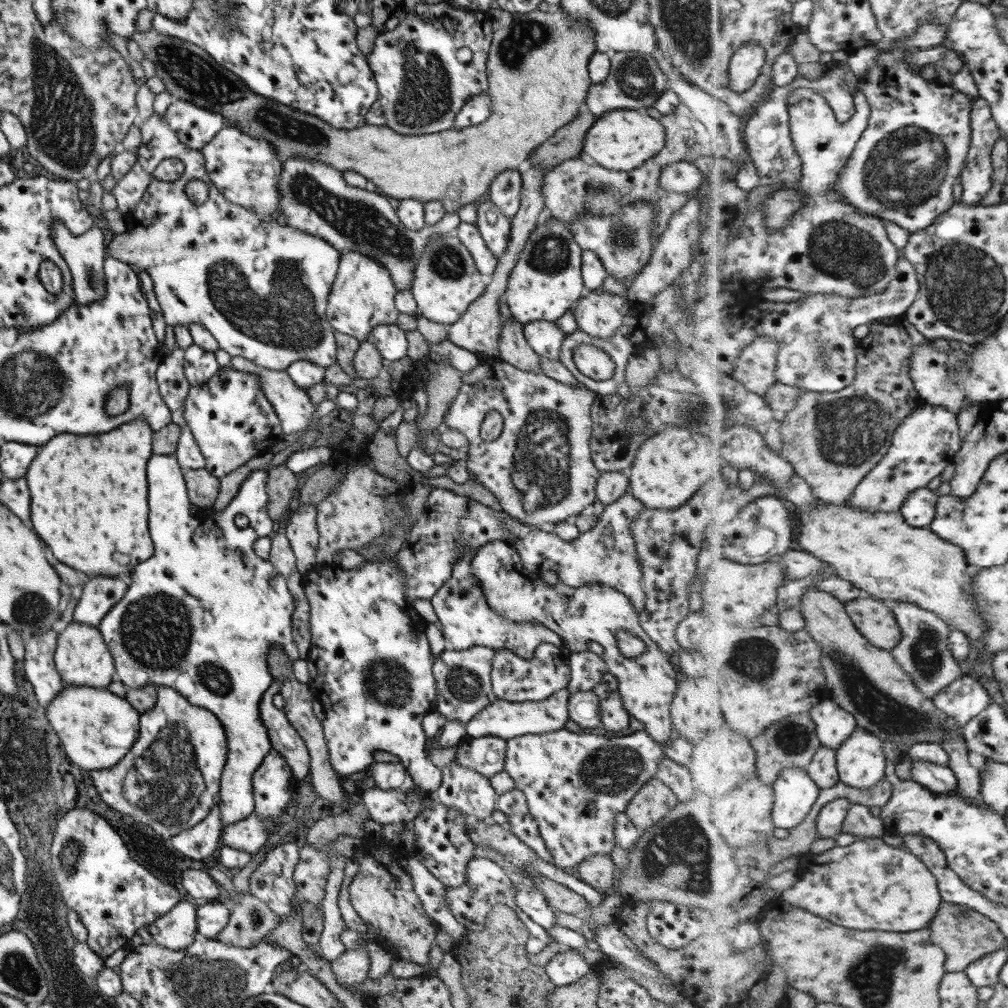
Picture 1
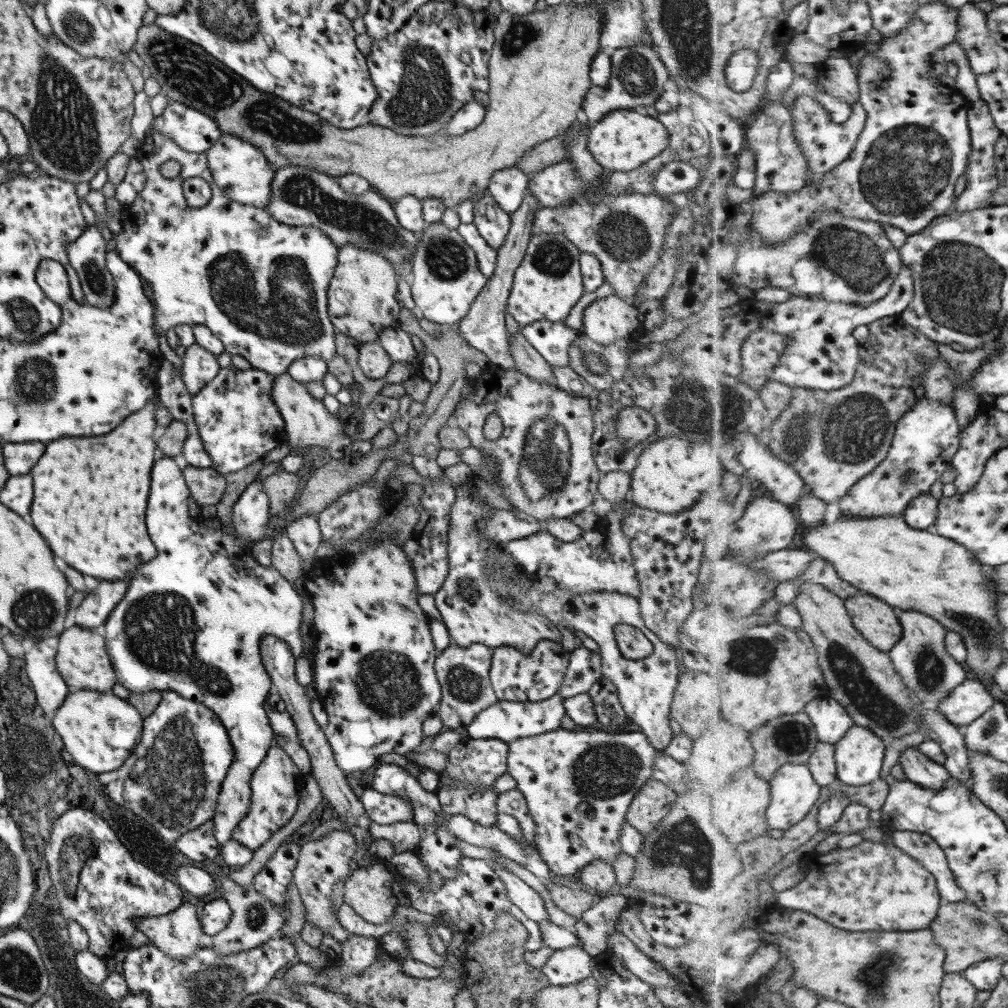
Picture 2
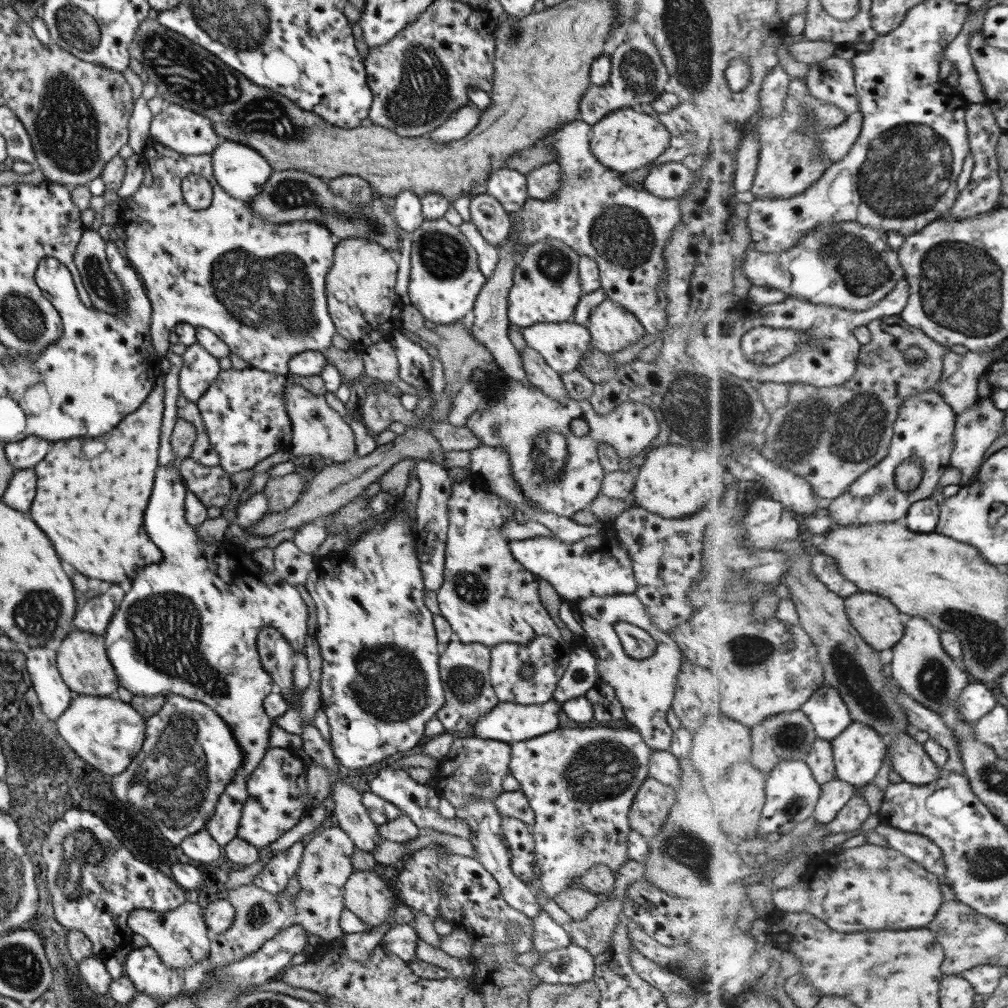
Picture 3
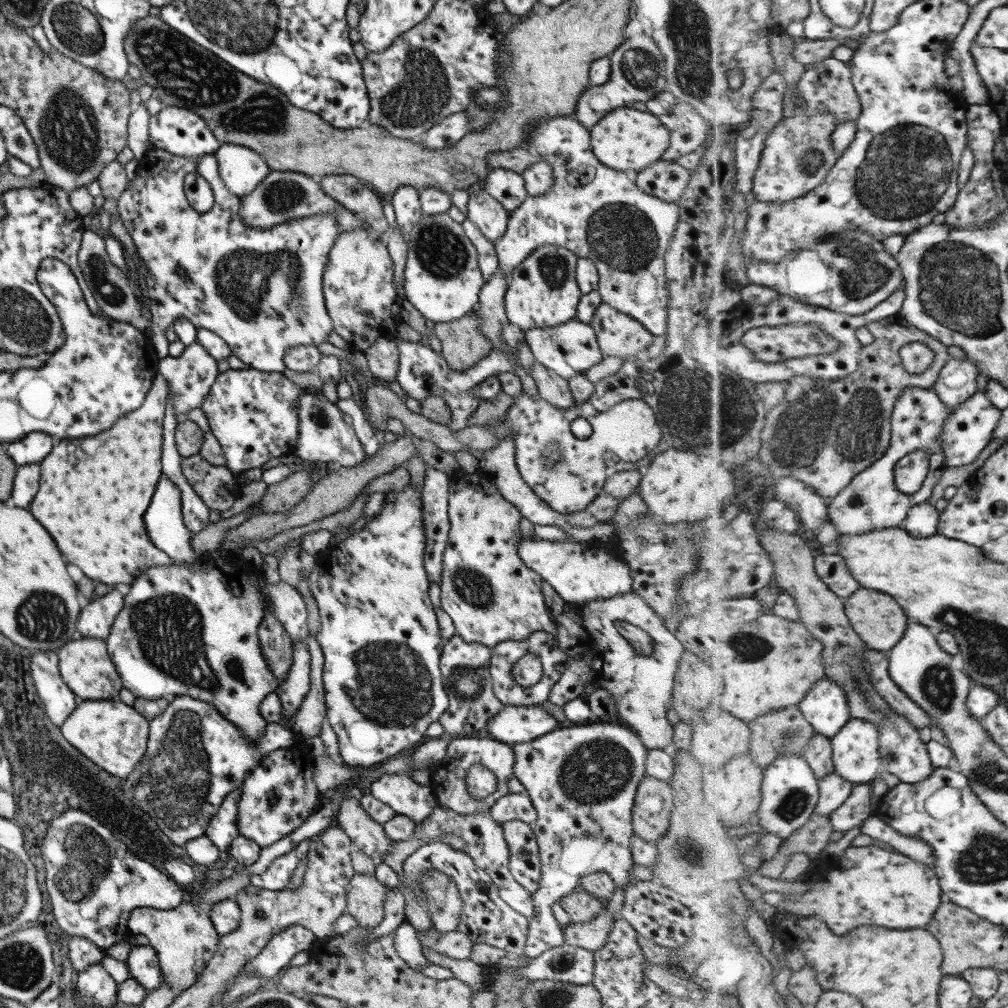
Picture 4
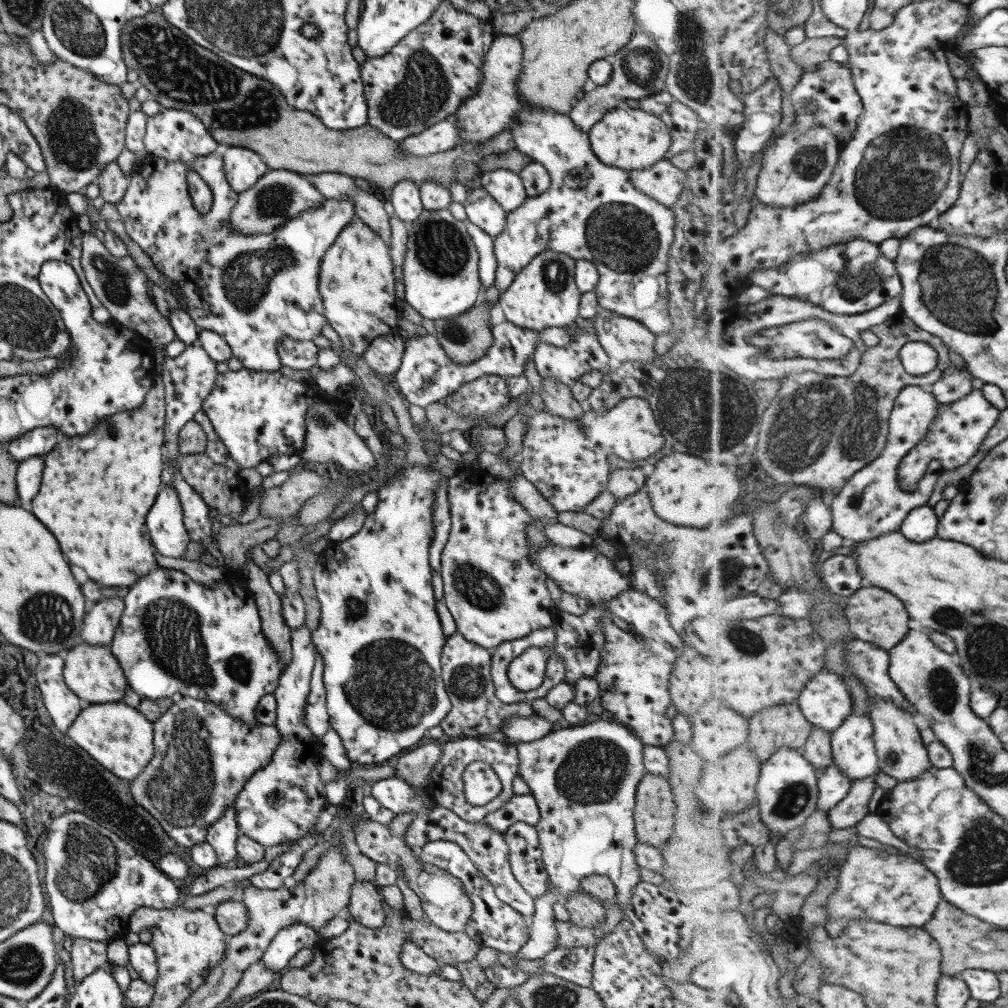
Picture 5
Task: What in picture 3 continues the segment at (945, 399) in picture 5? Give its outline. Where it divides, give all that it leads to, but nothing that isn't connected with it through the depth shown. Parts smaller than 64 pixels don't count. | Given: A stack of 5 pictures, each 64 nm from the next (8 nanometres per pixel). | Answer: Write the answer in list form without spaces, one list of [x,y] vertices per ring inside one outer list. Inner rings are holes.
[[[1006,347],[985,353],[968,350],[965,354],[957,354],[948,349],[944,359],[944,372],[935,390],[954,407],[957,414],[967,412],[980,399],[977,392],[979,376],[985,374],[995,358],[1005,352]]]

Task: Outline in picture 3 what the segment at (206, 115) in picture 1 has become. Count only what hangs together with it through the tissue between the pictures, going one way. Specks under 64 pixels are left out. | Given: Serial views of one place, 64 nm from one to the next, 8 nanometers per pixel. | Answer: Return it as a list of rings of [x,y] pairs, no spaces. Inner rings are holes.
[[[176,104],[152,115],[148,138],[183,155],[209,154],[220,141],[209,119]]]

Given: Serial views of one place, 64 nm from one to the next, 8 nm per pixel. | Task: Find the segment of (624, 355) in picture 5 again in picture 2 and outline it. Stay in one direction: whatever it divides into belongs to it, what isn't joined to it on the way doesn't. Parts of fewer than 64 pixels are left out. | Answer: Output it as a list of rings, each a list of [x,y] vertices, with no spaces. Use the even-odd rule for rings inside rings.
[[[610,295],[605,298],[597,298],[589,302],[589,305],[585,306],[581,313],[581,322],[583,322],[581,323],[581,334],[589,340],[601,345],[610,345],[615,339],[625,339],[627,335],[633,340],[632,336],[641,332],[640,324],[636,318],[637,309],[628,301]]]

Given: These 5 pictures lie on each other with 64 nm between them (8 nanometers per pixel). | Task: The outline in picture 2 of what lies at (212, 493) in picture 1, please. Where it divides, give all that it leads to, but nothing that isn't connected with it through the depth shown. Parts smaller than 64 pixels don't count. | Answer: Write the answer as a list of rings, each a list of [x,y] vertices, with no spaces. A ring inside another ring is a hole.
[[[186,465],[181,472],[189,497],[197,506],[216,505],[219,502],[225,489],[223,475],[217,474],[210,466],[195,468]]]

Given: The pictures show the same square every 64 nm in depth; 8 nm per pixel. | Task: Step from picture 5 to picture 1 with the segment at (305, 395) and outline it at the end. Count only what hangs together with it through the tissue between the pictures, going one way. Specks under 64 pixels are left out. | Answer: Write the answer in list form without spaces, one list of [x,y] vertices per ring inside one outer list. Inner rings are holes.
[[[221,366],[208,381],[197,386],[189,386],[187,395],[183,399],[183,420],[205,458],[204,469],[214,476],[221,478],[231,470],[239,468],[251,457],[269,450],[275,442],[281,440],[282,430],[271,404],[263,396],[263,390],[259,386],[259,377],[256,375],[239,373],[230,367]]]

